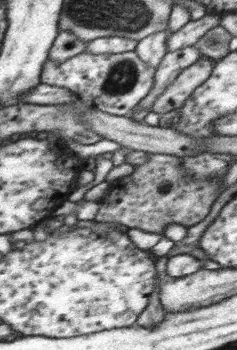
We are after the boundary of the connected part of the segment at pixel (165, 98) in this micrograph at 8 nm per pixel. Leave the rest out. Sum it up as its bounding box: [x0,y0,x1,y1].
[151,57,213,114]

